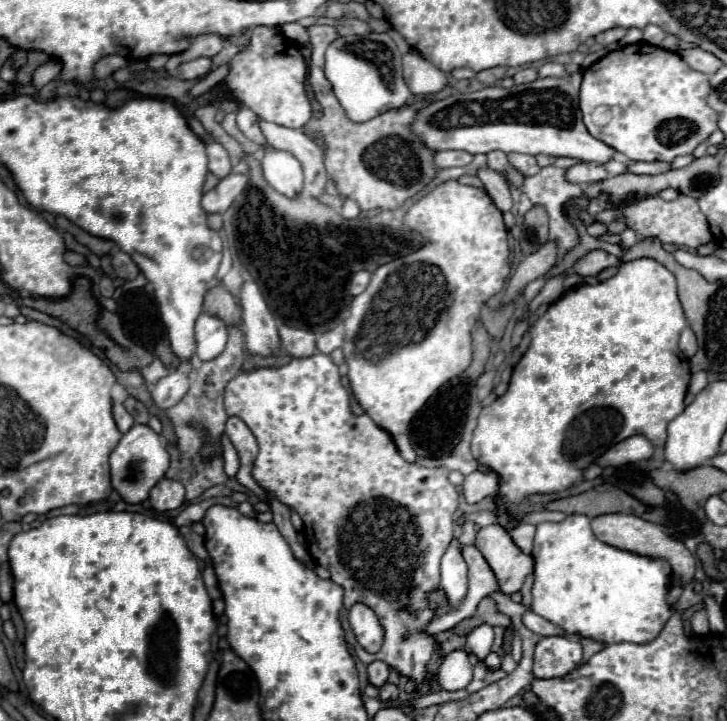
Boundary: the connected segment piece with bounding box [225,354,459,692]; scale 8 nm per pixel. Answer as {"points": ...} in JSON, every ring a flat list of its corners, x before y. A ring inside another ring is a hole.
{"points":[[315,354,315,356,309,356,309,358,293,358,289,364,281,366,281,368,257,368,257,370,249,370,249,372,239,372,227,386,225,386,225,410,229,412,229,416,237,416,241,418,249,430,253,432,253,436,257,438,257,444,259,444,259,454,255,458,255,464,253,464,253,478,255,482,269,494,273,494,279,502,283,502,285,506,291,506,299,512,301,520,303,520,303,536,307,540,307,548,309,548,309,554,315,558,315,562,319,566,327,566,327,570,331,572,331,580,335,584,339,584,343,588,343,608,341,608,341,626,345,630,345,638,347,638,347,644,353,646,357,658,363,662,363,664,371,664,375,660,383,660,387,662,389,666,393,666,399,674,411,678,417,682,417,690,429,690,431,684,425,682,425,672,427,672,427,662,429,658,433,656,433,652,437,650,437,642,433,636,425,634,423,628,431,622,431,618,435,616,433,610,427,608,427,592,433,590,435,586,439,586,439,560,443,556,443,550,447,550,451,538,453,538,453,512,457,510,457,504,459,504,459,492,457,488,449,482,449,470,447,468,427,468,427,466,421,466,421,464,409,464,407,460,401,458,401,454,397,452,397,446,393,444,393,438,381,430,367,414,361,414,361,416,355,416,351,412,351,404,349,404,349,392,343,388,341,384,341,376,339,376,339,368,331,362,329,356,325,354],[355,602,363,602,365,606,369,606,383,630,385,630,385,636,383,636,383,644,379,648,379,652,375,654,369,654,353,636,349,624,347,624,347,610,355,604]]}

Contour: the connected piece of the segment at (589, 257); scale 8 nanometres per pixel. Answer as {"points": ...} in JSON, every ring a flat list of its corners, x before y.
{"points":[[591,250,591,252,587,252,585,256,581,256,581,258,575,262,573,270,575,270,579,276,595,276,595,274,599,274,603,268,607,268,607,266,617,266,617,264,619,264,619,258,615,258,615,256,611,256,611,254,603,252,603,250]]}

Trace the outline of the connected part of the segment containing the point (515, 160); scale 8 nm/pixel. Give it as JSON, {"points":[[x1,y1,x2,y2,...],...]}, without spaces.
{"points":[[509,154,509,166,515,168,517,172,521,172,523,176,533,176,539,172,539,166,535,162,535,156,527,156,527,154]]}

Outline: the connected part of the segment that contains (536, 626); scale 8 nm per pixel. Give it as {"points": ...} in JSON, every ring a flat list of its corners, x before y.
{"points":[[527,612,523,616,523,624,539,636,567,636,567,632,561,626,555,626,553,622,549,622,549,620,533,614,533,612]]}

